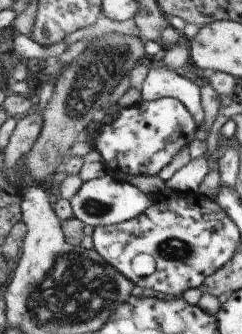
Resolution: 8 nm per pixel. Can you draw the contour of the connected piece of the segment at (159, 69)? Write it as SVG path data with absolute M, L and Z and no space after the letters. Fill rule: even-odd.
M152 63L144 76L141 87L141 99L154 101L163 97L177 98L189 111L194 120L196 131L194 138L206 138L207 126L203 126L203 110L199 103L199 87L189 79L174 73L165 65Z

